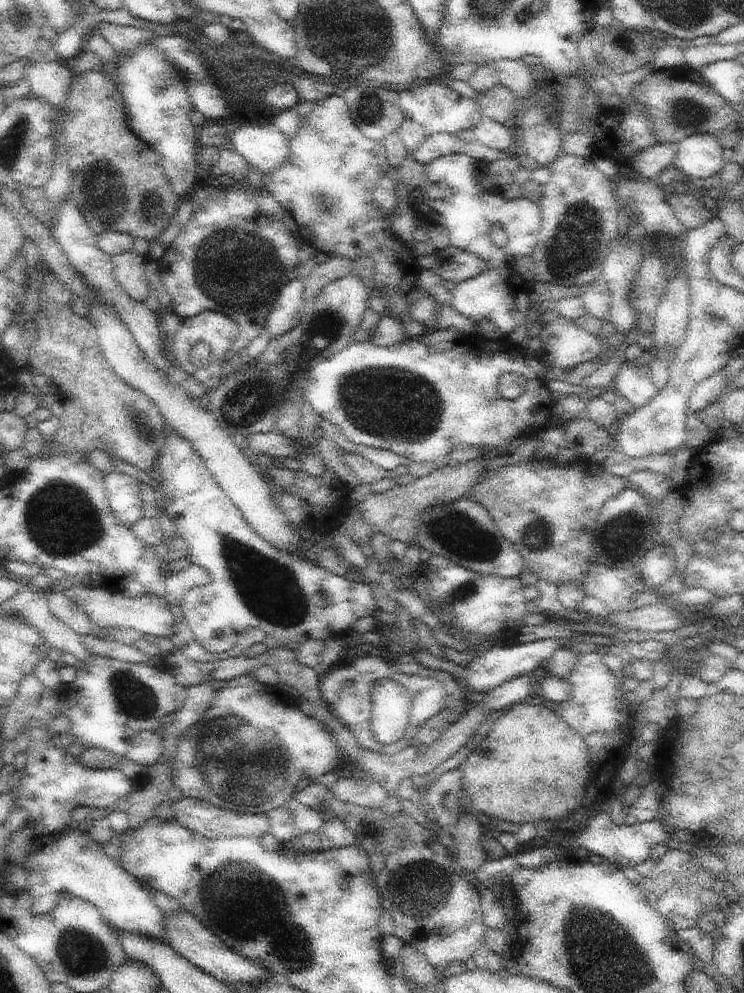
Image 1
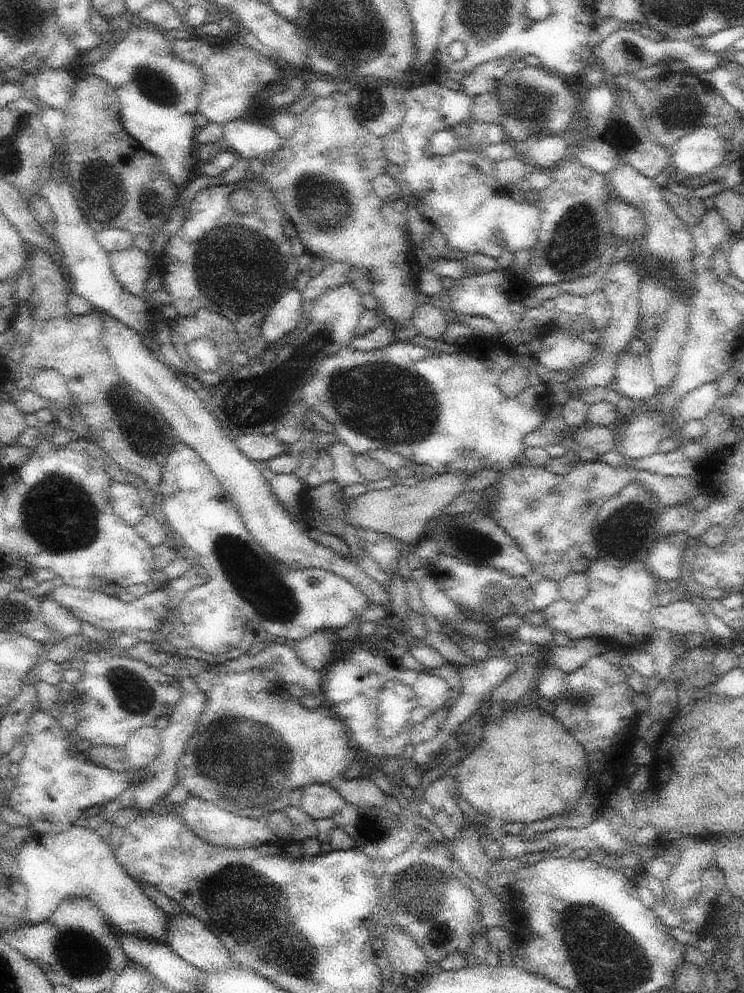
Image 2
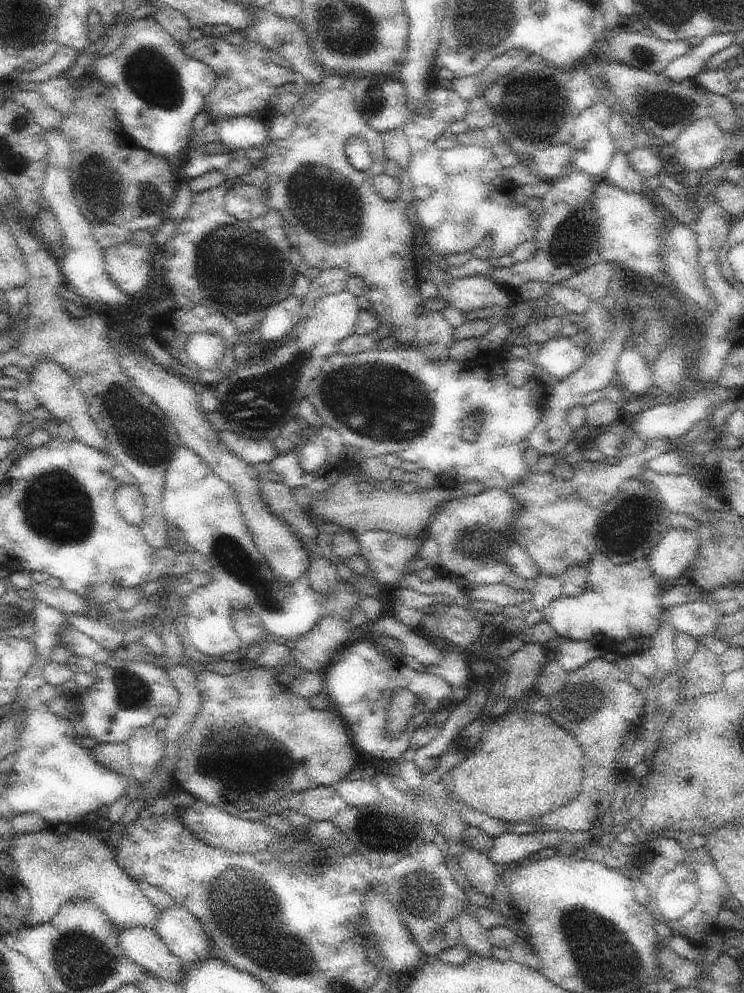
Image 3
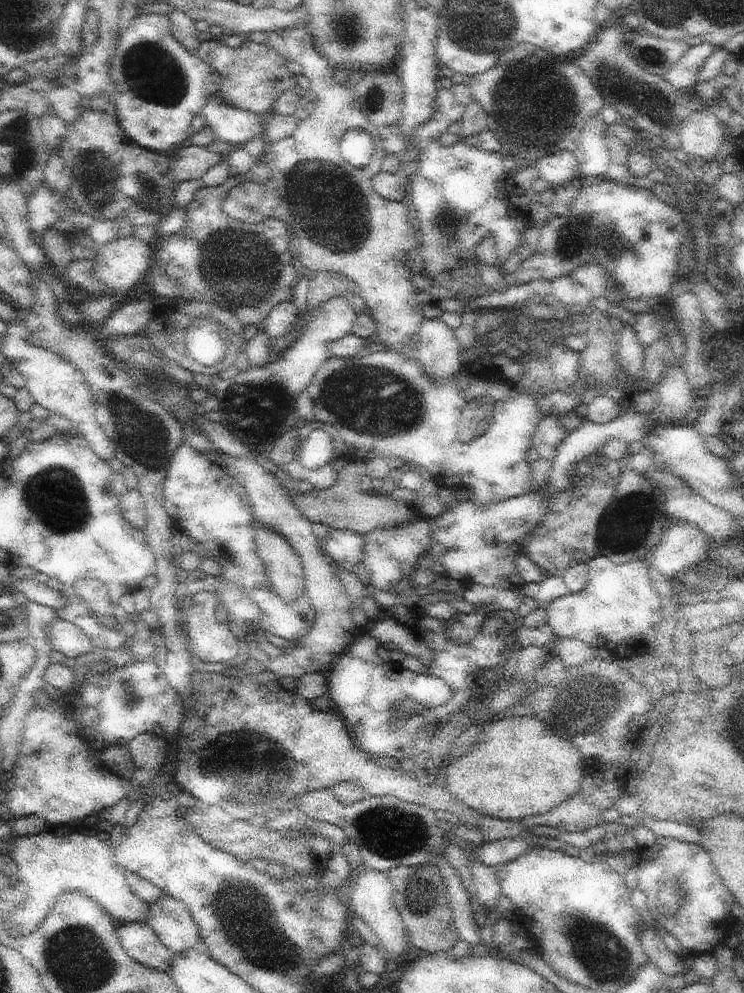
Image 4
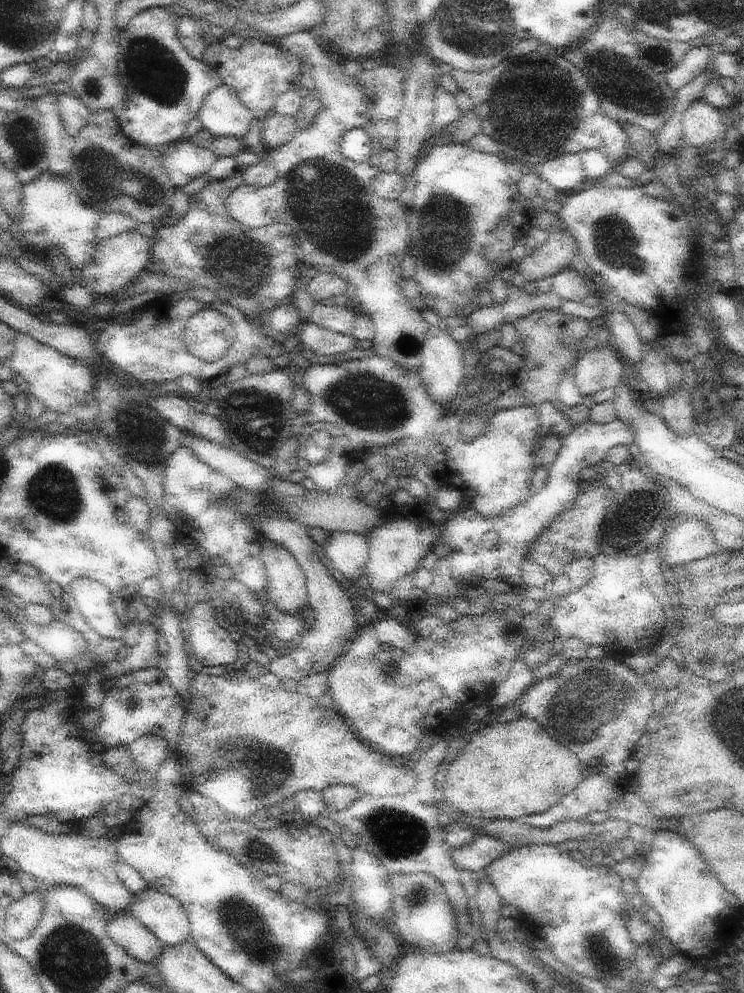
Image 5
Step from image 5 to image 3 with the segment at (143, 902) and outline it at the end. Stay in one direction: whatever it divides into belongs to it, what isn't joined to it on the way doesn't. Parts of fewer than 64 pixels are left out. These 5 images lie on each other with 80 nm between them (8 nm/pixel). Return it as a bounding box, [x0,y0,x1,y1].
[157,903,213,965]

